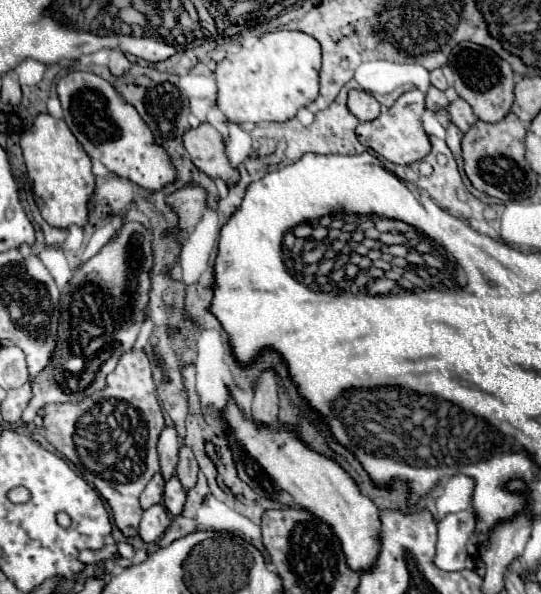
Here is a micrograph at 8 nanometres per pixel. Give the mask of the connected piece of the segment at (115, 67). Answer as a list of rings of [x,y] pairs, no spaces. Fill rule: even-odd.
[[[111,51],[111,59],[109,59],[109,69],[113,75],[123,75],[125,71],[131,69],[129,59],[125,57],[123,51]]]

